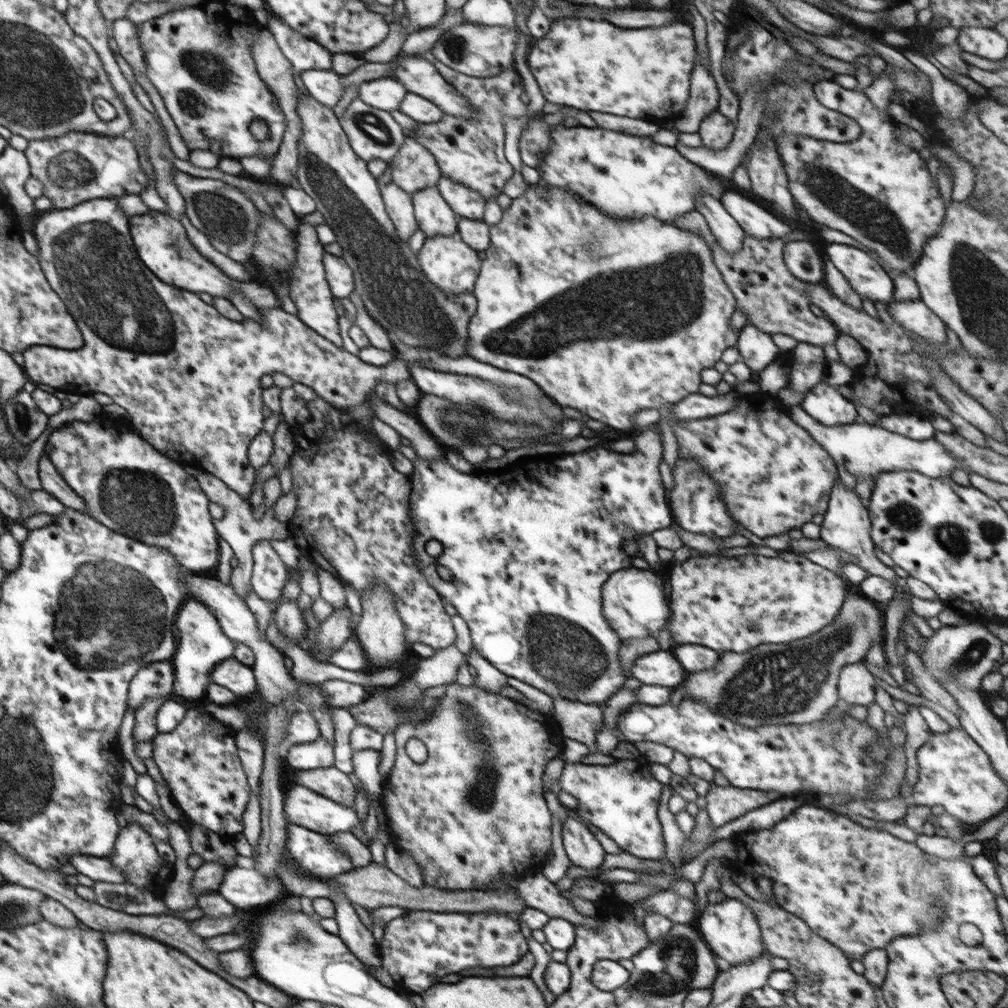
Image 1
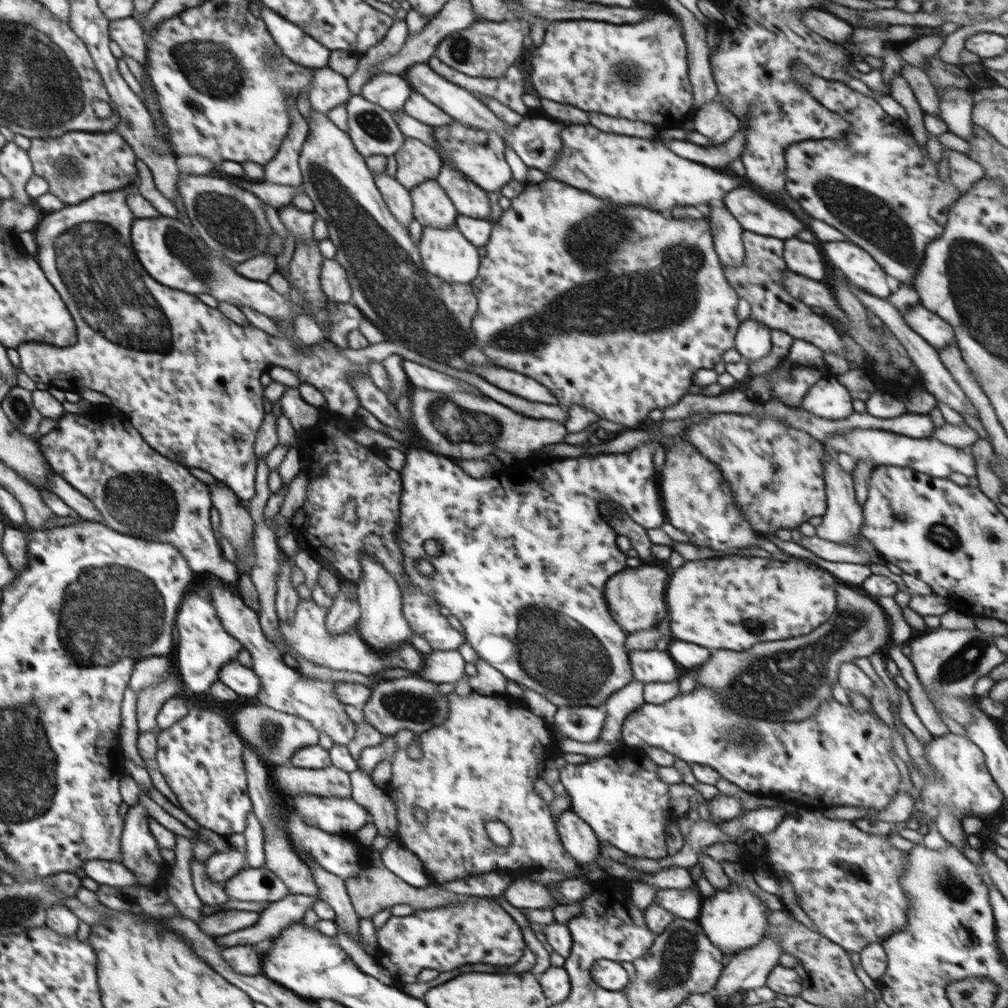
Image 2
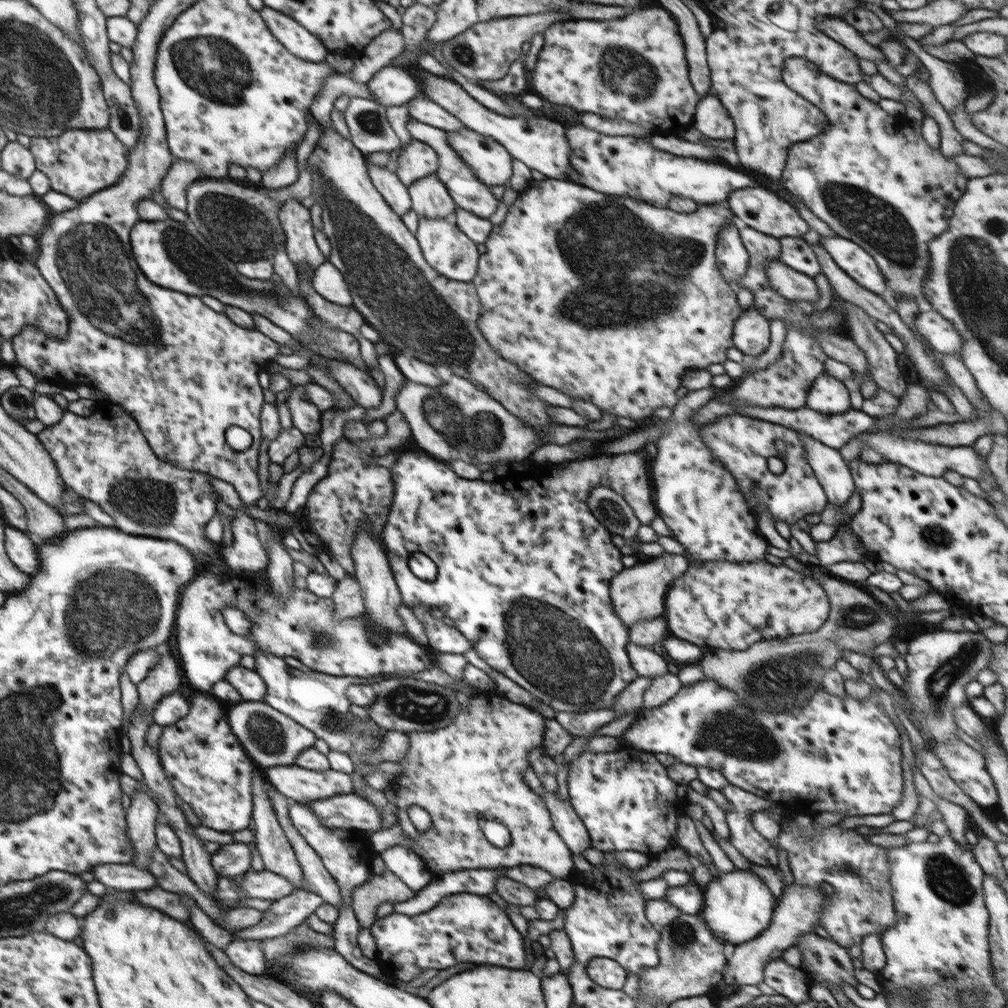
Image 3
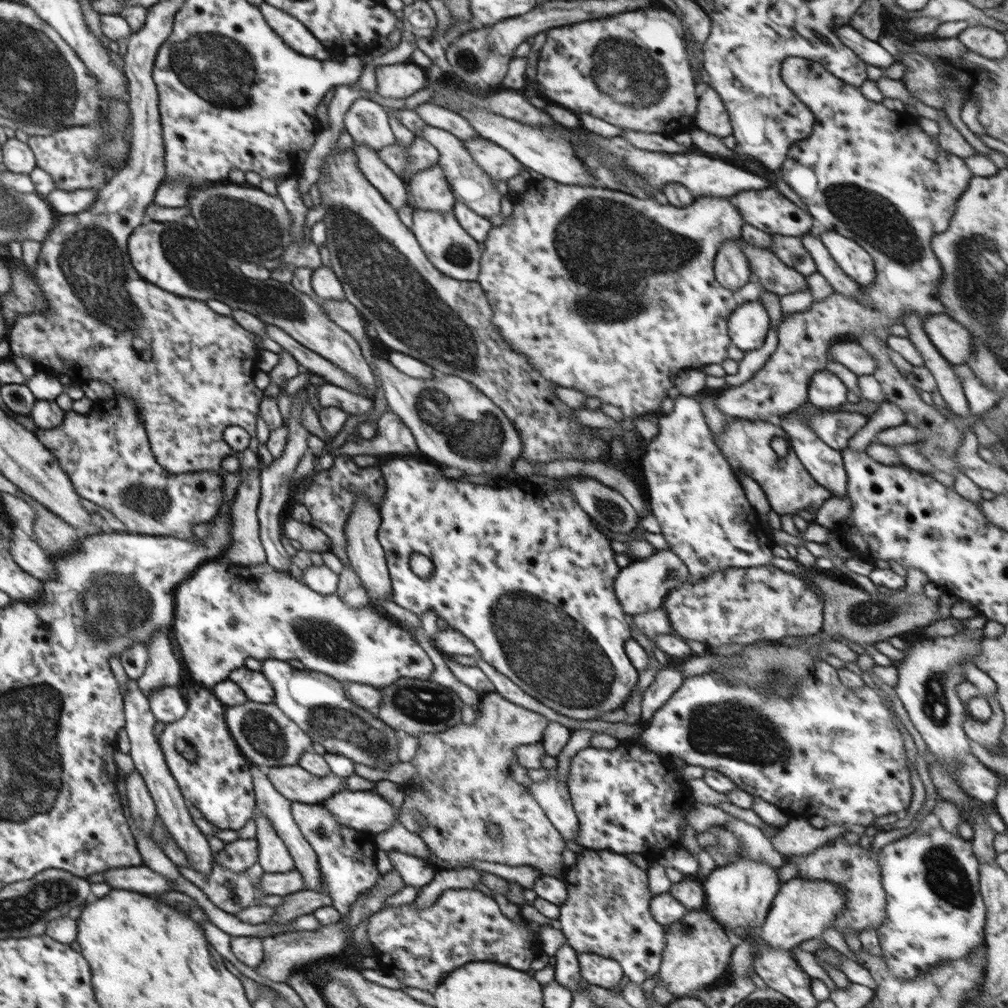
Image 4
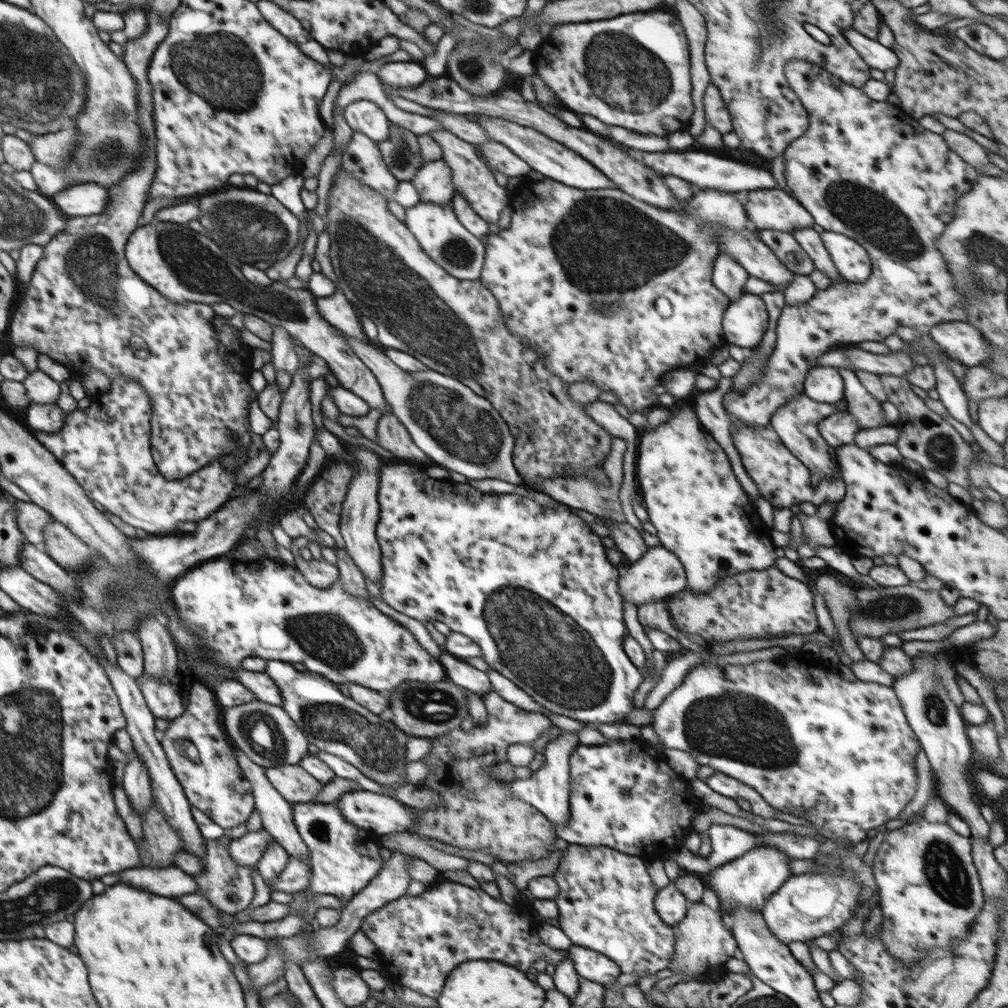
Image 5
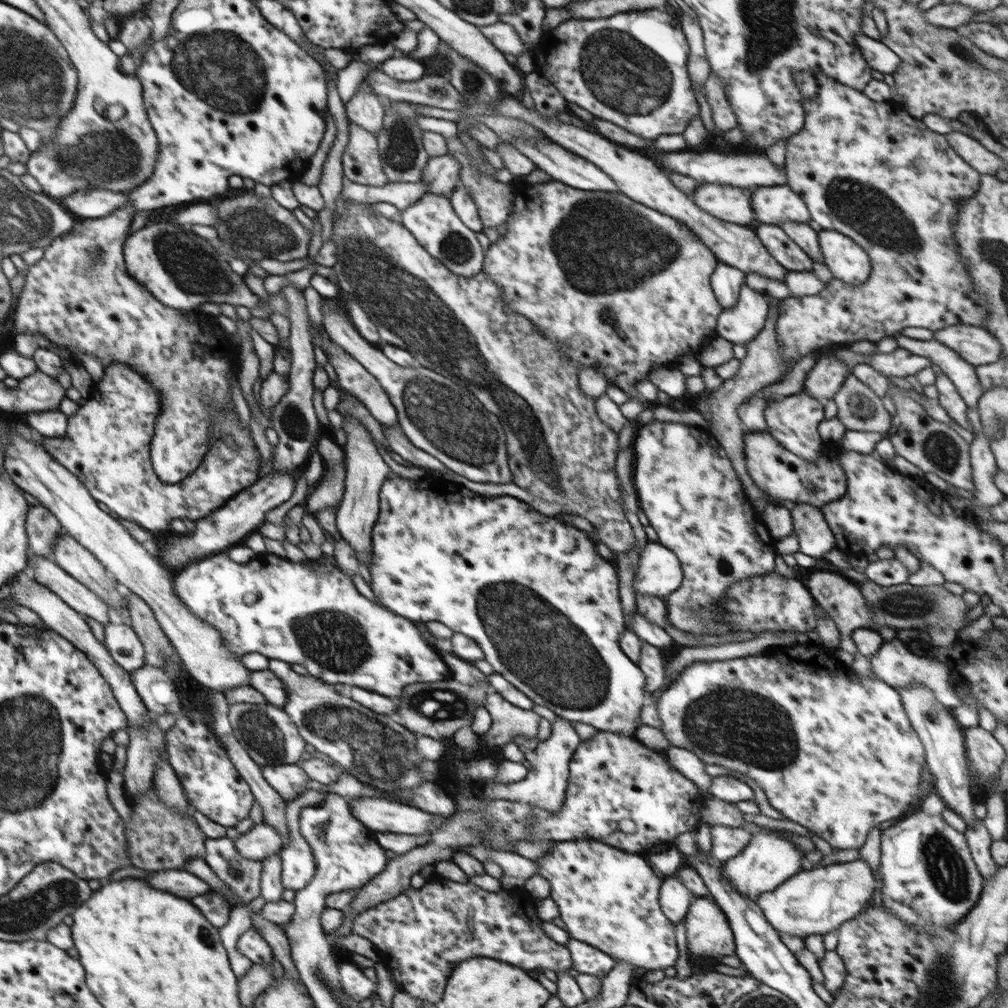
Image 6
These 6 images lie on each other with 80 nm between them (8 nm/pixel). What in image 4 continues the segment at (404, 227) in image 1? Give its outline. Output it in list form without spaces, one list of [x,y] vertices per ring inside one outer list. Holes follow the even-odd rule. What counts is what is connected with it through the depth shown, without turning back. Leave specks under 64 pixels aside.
[[[353,145],[354,154],[364,176],[373,184],[382,196],[396,209],[409,202],[408,185],[392,169],[388,168],[378,152],[366,145]]]

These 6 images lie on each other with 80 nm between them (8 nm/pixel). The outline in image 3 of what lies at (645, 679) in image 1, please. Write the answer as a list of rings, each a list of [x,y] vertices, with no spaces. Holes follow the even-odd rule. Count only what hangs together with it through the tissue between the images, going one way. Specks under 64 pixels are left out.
[[[629,643],[626,650],[632,665],[637,672],[637,676],[646,678],[656,678],[668,674],[668,662],[663,657],[663,652],[655,648],[647,648]]]

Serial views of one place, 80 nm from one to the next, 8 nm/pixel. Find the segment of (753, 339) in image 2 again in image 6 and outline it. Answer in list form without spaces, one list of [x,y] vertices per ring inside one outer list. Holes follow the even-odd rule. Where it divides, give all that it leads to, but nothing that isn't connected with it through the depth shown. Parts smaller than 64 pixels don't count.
[[[747,284],[742,285],[738,302],[729,309],[724,309],[717,320],[716,336],[733,344],[748,344],[764,328],[769,313],[769,301],[766,296],[751,290]]]

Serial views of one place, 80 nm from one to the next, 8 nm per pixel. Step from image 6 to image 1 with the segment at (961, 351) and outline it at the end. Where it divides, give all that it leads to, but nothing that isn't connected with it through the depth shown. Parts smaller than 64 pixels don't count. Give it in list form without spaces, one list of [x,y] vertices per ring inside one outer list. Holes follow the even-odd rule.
[[[921,300],[891,301],[887,310],[894,322],[935,343],[946,342],[947,324]]]

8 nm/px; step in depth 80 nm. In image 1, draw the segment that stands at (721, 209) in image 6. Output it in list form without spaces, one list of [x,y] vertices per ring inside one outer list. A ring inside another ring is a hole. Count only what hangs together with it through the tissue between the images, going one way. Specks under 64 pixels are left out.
[[[532,184],[519,198],[512,199],[511,205],[503,211],[498,224],[490,226],[489,237],[490,246],[481,253],[481,271],[474,283],[473,293],[477,298],[477,309],[467,328],[467,356],[500,370],[528,377],[546,395],[555,398],[561,405],[576,408],[589,418],[600,420],[620,433],[633,433],[633,416],[638,411],[656,409],[666,403],[676,404],[689,394],[703,391],[701,372],[705,368],[714,368],[714,364],[721,360],[723,352],[734,347],[739,339],[739,333],[730,325],[732,313],[737,309],[736,299],[714,264],[711,248],[706,244],[707,240],[696,236],[694,232],[682,230],[673,223],[666,224],[665,221],[656,220],[651,216],[612,218],[593,204],[561,188],[541,190],[537,184]]]

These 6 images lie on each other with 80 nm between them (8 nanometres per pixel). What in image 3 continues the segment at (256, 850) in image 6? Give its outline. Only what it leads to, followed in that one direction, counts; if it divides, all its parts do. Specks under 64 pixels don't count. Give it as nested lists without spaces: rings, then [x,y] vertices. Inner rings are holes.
[[[238,842],[221,845],[211,856],[211,865],[218,876],[243,876],[251,868],[250,847],[246,843]]]

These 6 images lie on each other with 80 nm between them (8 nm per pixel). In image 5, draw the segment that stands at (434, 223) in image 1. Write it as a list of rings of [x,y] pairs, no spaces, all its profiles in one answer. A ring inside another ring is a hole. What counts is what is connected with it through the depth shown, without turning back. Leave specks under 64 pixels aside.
[[[445,159],[433,160],[432,162],[424,163],[414,175],[414,178],[410,181],[413,187],[417,189],[419,200],[422,202],[433,202],[440,206],[452,206],[453,196],[457,193],[454,188],[452,180],[452,171],[447,165]]]

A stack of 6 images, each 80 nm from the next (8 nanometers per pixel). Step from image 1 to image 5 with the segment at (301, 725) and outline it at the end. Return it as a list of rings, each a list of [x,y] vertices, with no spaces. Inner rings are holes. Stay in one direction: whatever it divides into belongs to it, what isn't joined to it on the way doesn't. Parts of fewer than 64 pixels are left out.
[[[252,701],[223,708],[222,723],[225,732],[246,756],[265,770],[281,765],[299,765],[309,753],[307,736],[281,707],[262,701]]]

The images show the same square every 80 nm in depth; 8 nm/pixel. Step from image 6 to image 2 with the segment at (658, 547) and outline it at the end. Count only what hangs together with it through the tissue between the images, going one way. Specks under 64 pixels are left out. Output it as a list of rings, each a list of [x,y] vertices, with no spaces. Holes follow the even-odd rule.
[[[672,550],[671,556],[666,561],[657,560],[654,564],[644,564],[637,568],[627,567],[615,575],[612,575],[605,584],[604,594],[607,600],[608,612],[612,614],[612,619],[620,625],[622,631],[627,635],[636,633],[638,631],[644,631],[648,629],[654,629],[660,625],[664,620],[664,616],[667,617],[668,610],[666,609],[665,592],[668,586],[670,576],[670,570],[676,570],[682,568],[685,564],[684,558],[680,555],[680,552]]]

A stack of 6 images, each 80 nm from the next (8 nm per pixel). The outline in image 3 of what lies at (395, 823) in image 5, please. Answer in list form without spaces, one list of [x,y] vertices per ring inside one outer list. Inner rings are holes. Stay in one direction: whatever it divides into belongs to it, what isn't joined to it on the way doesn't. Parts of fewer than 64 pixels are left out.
[[[352,792],[307,802],[326,828],[340,828],[367,834],[379,831],[384,821],[379,810]]]

